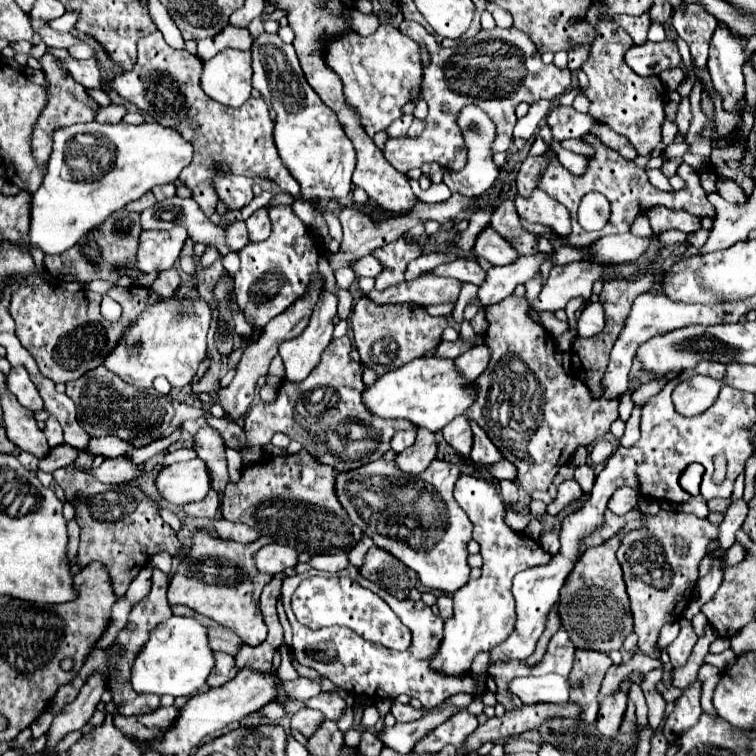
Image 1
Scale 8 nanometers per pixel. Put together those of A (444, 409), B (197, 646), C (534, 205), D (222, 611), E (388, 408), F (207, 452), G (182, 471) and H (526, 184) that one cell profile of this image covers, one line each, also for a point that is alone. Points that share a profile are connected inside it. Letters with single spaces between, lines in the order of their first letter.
A E
B
C
D
F
G
H

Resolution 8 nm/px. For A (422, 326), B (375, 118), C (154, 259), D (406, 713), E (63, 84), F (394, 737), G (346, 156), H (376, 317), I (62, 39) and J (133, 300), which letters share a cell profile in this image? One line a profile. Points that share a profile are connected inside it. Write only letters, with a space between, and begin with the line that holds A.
A H
B
C
D
E
F
G
I
J

